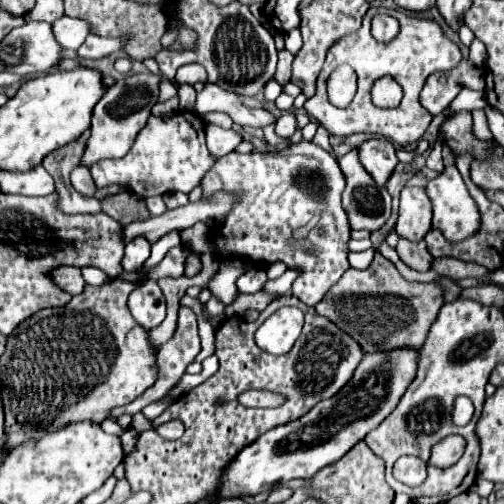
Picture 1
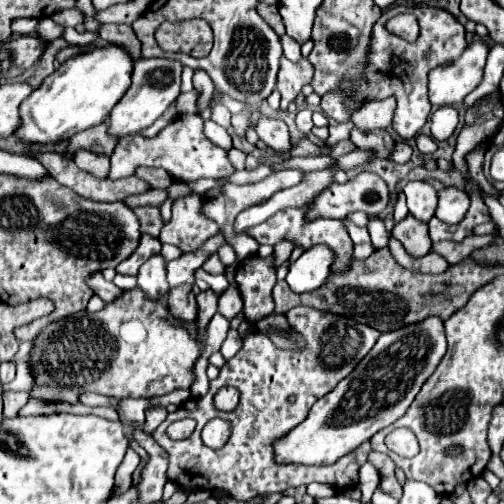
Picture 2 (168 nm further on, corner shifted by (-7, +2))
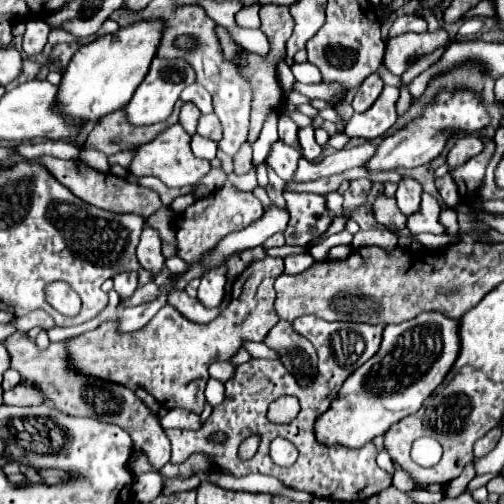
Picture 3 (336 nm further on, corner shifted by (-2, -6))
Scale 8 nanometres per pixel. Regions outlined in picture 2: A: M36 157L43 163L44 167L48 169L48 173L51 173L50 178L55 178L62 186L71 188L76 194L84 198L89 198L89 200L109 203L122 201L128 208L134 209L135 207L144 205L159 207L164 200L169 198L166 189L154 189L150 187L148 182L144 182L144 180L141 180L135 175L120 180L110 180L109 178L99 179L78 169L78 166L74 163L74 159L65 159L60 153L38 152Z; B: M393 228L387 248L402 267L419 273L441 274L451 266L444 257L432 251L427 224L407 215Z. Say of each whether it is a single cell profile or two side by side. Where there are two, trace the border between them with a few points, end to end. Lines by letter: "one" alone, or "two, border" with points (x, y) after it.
A: two, border (150, 187), (141, 193), (127, 195), (120, 200)
B: two, border (390, 235), (412, 256), (419, 257), (431, 251)

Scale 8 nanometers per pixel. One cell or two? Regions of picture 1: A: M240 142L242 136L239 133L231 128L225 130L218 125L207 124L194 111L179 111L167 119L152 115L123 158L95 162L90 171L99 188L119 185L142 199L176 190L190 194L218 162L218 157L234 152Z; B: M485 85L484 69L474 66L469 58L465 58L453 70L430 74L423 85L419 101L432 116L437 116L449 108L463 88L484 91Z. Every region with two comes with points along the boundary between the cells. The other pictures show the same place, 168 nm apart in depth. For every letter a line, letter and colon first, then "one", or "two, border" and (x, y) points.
A: two, border (206, 123), (204, 126), (205, 144), (207, 149), (217, 157)
B: one

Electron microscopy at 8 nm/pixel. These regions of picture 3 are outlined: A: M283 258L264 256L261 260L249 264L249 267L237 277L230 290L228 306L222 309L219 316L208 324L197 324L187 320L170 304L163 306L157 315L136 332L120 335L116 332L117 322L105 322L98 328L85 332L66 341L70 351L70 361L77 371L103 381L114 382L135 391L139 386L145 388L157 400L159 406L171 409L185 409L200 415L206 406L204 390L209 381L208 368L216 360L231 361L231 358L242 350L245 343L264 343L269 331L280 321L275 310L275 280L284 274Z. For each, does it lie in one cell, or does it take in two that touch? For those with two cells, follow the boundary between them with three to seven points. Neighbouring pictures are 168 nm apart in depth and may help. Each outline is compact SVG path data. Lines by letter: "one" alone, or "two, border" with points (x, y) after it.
A: one

